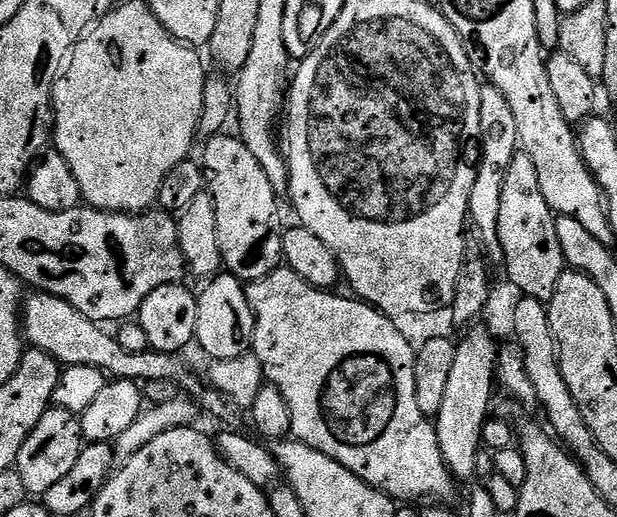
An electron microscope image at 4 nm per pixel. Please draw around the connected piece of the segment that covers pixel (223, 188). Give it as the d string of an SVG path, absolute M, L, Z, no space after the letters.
M228 135L210 136L203 141L204 182L216 203L220 263L241 282L251 282L266 278L282 264L282 232L276 229L278 193L270 186L266 170L258 166L258 158L235 135Z

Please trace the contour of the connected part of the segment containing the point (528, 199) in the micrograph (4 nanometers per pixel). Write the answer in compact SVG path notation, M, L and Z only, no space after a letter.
M516 151L502 182L502 206L498 209L498 242L504 268L520 294L535 300L547 300L558 286L558 278L566 271L562 245L556 233L557 215L542 195L538 170L530 162L530 154Z

